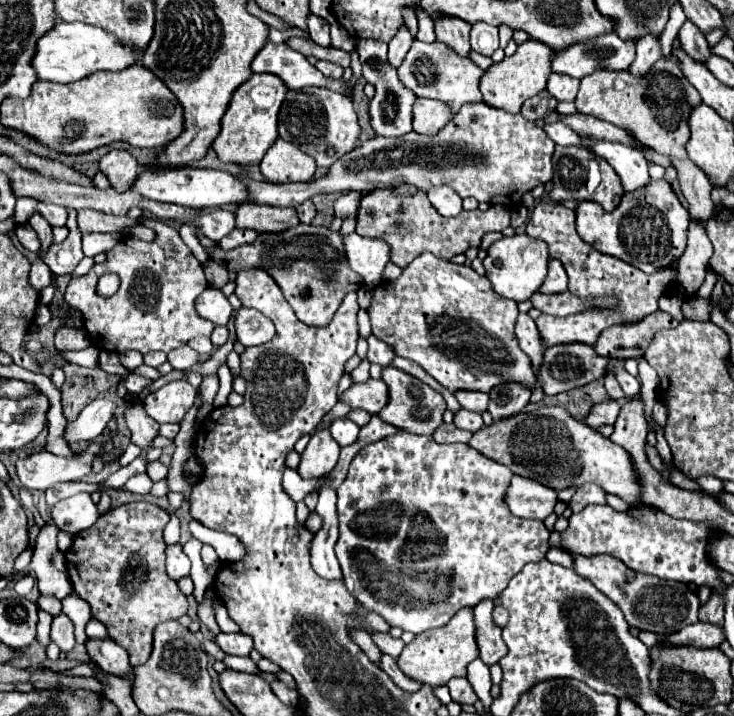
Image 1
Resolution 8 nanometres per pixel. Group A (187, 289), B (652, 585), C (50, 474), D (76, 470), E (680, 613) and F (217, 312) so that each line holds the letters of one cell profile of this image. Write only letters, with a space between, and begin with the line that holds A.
A
B E
C D
F

